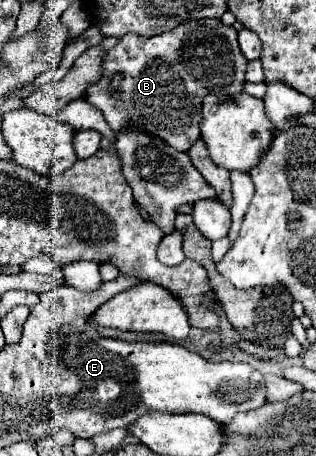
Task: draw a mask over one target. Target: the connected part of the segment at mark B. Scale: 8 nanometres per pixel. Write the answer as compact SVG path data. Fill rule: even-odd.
M220 19L186 21L172 31L154 37L138 37L132 33L122 37L120 43L106 53L102 79L88 89L86 101L102 111L114 131L132 121L136 127L164 139L174 149L188 151L190 145L200 139L200 99L208 93L218 93L214 89L226 89L228 95L240 93L246 63L248 61L238 47L236 29L224 25ZM114 73L124 75L120 97L110 97L106 83L106 77Z

